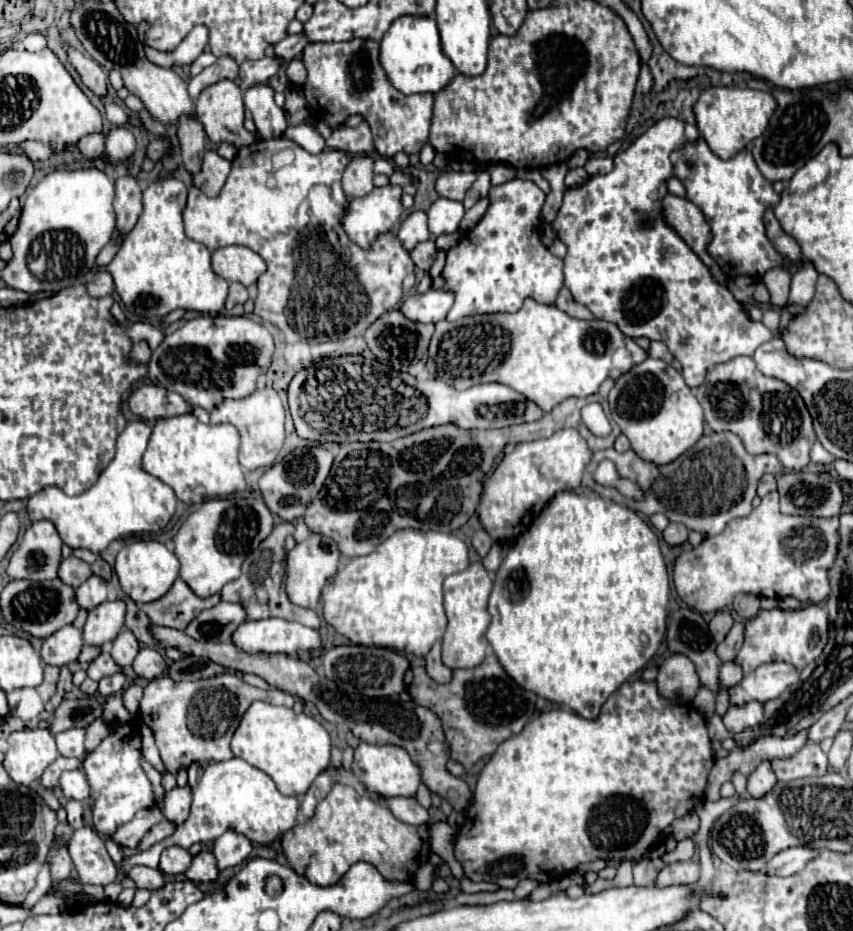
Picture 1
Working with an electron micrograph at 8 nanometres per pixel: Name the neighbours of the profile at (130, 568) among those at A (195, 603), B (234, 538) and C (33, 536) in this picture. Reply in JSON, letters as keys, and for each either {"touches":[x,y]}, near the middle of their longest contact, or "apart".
{"A":{"touches":[162,596]},"B":{"touches":[178,560]},"C":"apart"}

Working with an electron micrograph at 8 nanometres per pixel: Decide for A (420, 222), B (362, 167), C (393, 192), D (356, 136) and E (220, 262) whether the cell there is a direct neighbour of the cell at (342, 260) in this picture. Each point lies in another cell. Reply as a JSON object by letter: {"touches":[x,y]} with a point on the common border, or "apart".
{"A":{"touches":[401,243]},"B":{"touches":[341,178]},"C":{"touches":[350,238]},"D":{"touches":[339,150]},"E":{"touches":[252,251]}}

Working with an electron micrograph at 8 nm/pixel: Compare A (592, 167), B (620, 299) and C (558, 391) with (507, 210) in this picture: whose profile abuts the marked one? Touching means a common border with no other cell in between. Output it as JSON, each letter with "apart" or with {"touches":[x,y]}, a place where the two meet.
{"A":"apart","B":{"touches":[562,272]},"C":{"touches":[501,312]}}

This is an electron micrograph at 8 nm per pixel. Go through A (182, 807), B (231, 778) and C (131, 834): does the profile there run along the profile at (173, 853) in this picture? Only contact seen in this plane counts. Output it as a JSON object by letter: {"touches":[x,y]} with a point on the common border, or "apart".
{"A":"apart","B":{"touches":[169,847]},"C":"apart"}

